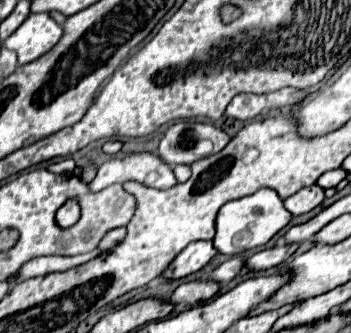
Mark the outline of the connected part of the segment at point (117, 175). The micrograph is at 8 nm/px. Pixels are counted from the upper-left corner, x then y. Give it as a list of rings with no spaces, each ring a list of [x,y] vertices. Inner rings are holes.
[[[142,152],[142,154],[130,154],[126,158],[114,158],[110,162],[104,162],[96,178],[89,184],[90,190],[102,190],[108,184],[124,182],[124,180],[138,180],[144,186],[152,186],[158,190],[168,190],[176,184],[172,168],[160,160],[160,156]]]

